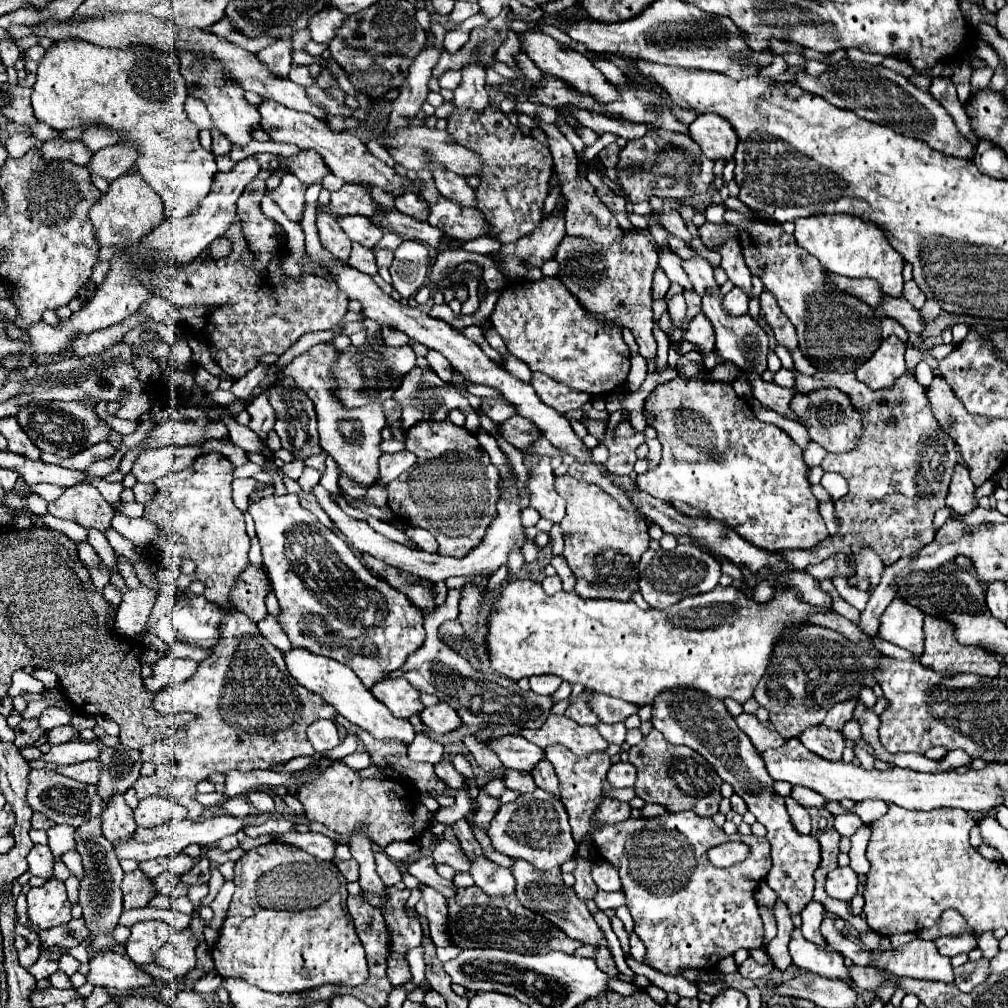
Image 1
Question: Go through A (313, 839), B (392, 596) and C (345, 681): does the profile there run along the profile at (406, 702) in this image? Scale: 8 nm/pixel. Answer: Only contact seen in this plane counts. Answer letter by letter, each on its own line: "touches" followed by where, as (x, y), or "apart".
A: apart
B: touches (378, 680)
C: touches (386, 706)

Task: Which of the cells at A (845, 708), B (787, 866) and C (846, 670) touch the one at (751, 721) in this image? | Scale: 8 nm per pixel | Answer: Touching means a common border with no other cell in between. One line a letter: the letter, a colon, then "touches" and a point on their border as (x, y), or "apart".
A: apart
B: touches (746, 736)
C: touches (777, 732)

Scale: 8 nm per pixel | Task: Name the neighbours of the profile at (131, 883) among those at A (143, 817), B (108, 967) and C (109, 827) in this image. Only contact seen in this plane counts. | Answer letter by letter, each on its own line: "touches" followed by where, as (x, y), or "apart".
A: apart
B: apart
C: apart

